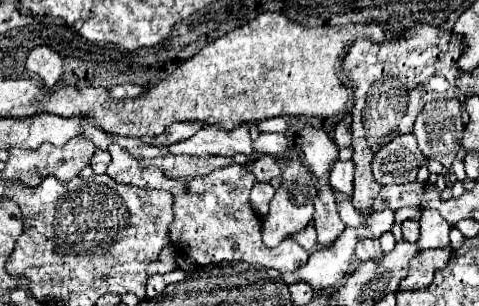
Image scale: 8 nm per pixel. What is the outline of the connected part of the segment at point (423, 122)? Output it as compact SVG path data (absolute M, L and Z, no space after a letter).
M449 99L427 103L417 115L413 135L427 159L435 159L451 171L451 163L459 153L463 139L459 101Z

